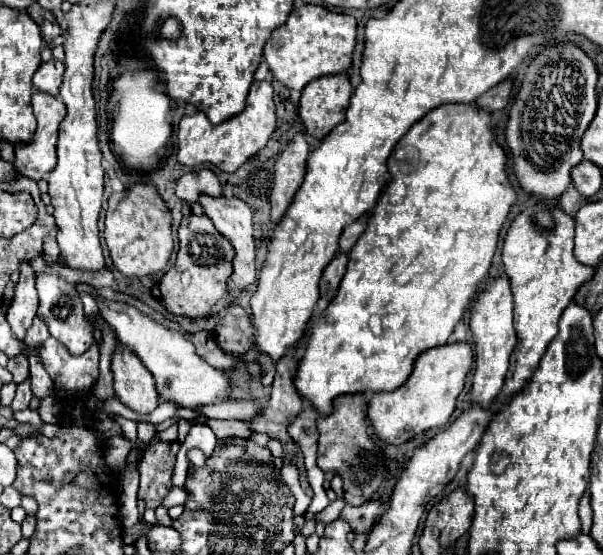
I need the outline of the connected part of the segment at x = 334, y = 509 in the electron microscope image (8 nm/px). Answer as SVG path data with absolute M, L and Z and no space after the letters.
M335 499L327 506L322 512L316 514L315 522L323 522L324 524L331 523L332 521L338 519L342 509L345 506L344 499Z

